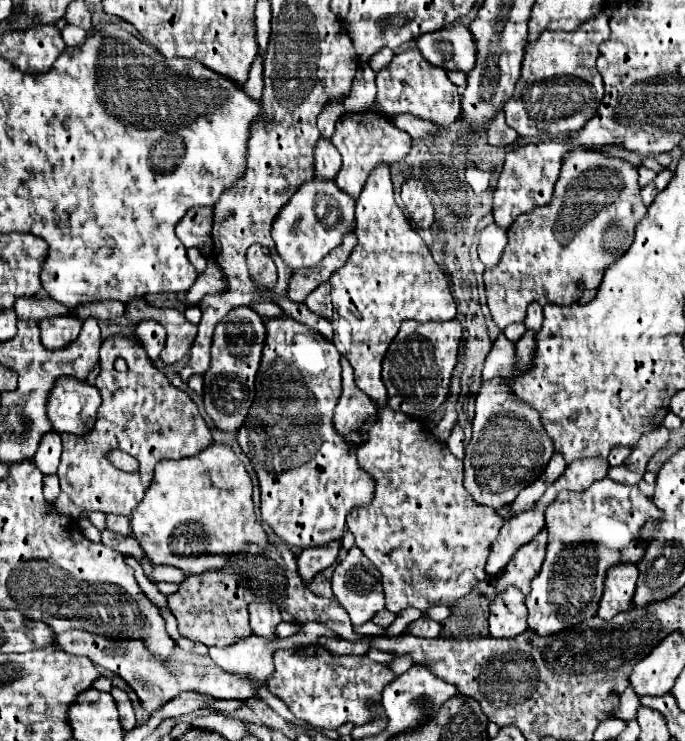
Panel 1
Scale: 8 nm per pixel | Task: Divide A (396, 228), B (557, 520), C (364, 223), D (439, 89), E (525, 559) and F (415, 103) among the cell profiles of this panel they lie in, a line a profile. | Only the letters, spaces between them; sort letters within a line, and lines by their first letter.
A C
B
D F
E

